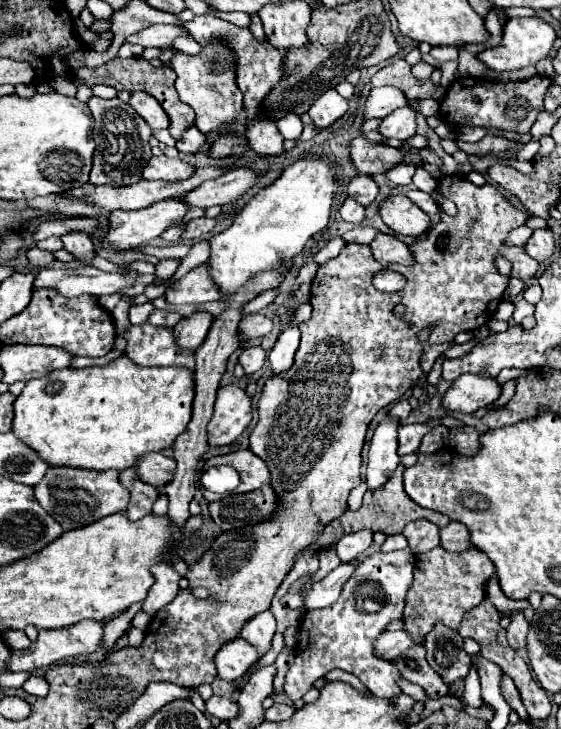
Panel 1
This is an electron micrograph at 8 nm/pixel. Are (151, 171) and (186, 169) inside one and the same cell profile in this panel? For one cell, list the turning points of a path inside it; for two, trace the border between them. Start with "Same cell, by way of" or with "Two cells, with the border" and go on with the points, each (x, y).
Same cell, by way of (168, 169)

